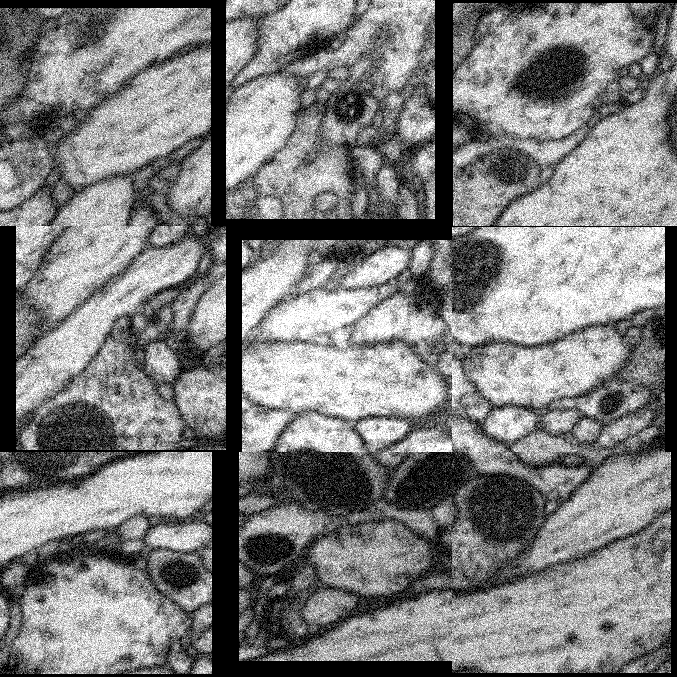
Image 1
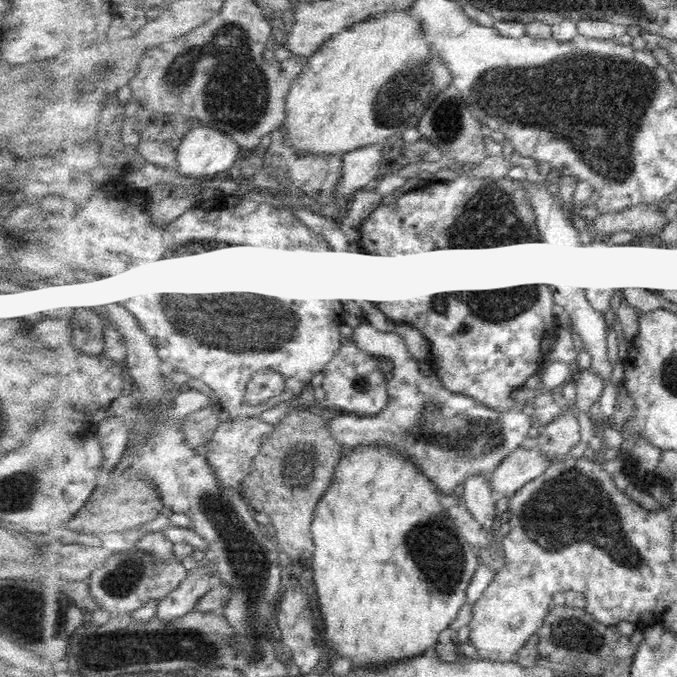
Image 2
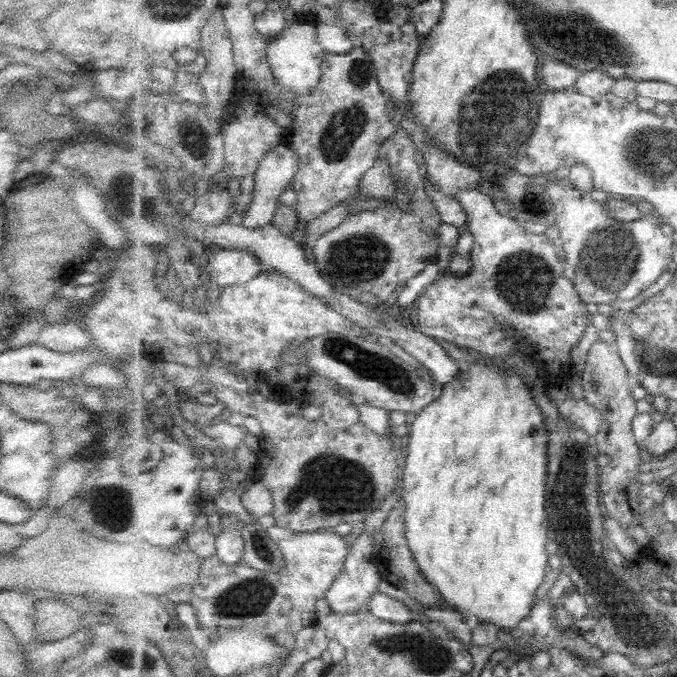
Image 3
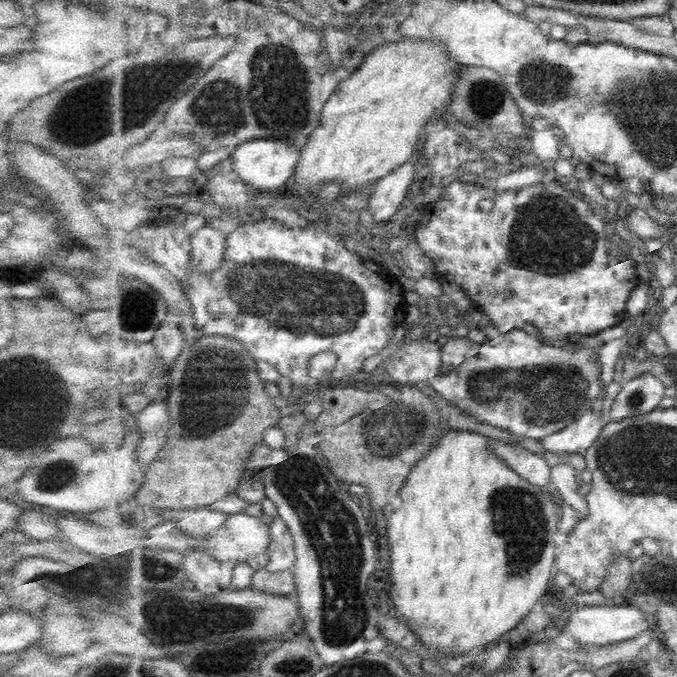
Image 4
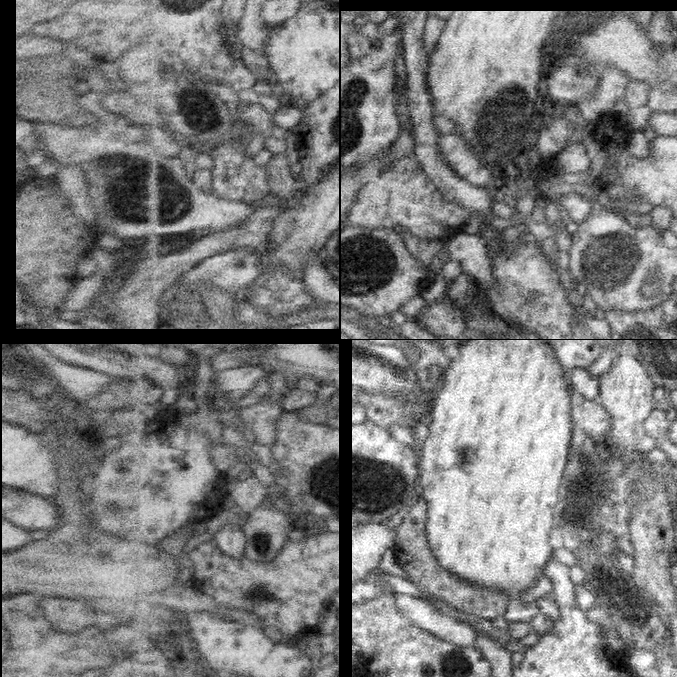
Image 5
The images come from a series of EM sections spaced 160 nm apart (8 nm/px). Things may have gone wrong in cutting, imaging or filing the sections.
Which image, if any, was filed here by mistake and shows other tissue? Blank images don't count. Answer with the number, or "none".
1

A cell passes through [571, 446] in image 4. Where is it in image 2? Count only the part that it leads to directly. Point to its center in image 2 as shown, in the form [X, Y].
[526, 463]

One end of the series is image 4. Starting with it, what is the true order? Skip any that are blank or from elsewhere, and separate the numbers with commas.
4, 2, 3, 5

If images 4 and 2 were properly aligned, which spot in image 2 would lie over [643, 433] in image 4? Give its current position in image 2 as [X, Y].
[563, 484]

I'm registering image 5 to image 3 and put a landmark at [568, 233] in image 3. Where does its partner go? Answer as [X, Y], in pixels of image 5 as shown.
[570, 244]

